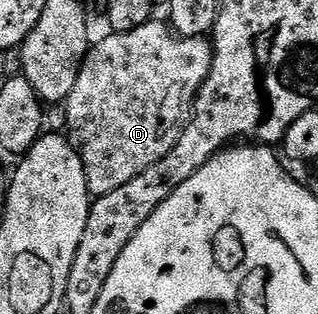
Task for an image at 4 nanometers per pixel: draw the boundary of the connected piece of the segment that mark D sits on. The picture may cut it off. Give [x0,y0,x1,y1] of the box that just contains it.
[65,22,213,198]

